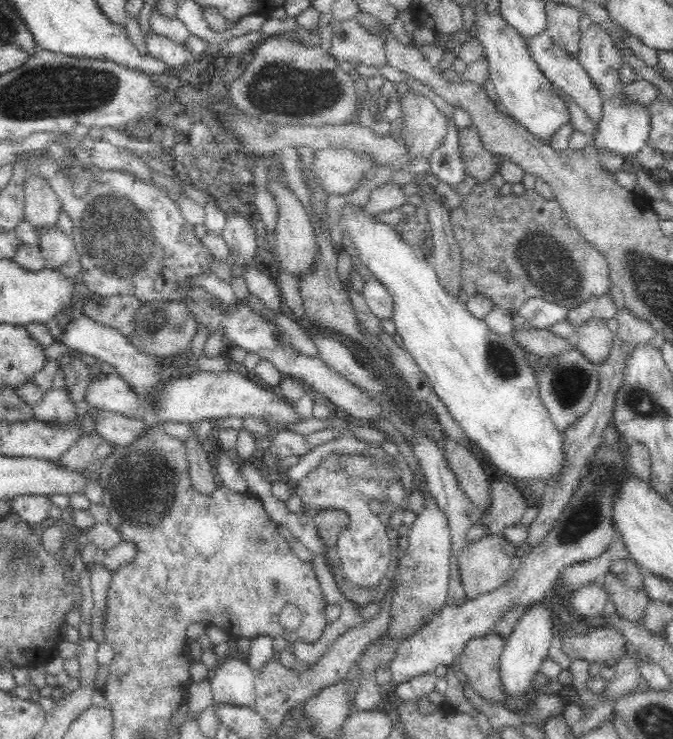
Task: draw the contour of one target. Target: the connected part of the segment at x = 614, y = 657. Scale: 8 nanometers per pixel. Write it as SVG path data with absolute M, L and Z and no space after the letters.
M612 626L590 629L587 635L573 631L573 635L562 638L563 651L570 659L598 662L602 666L616 666L629 650L629 641L623 632Z

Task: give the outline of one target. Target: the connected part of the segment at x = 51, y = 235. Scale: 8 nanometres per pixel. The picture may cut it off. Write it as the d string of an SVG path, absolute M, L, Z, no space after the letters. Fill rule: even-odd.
M53 228L39 235L41 240L41 253L45 260L45 266L49 269L60 269L66 262L70 262L72 256L76 256L77 250L73 241L73 235L68 235L60 229Z

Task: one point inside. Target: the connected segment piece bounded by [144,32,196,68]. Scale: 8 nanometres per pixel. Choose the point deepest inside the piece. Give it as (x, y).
(173, 55)

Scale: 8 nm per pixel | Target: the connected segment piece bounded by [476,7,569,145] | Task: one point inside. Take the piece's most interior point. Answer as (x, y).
(526, 93)

